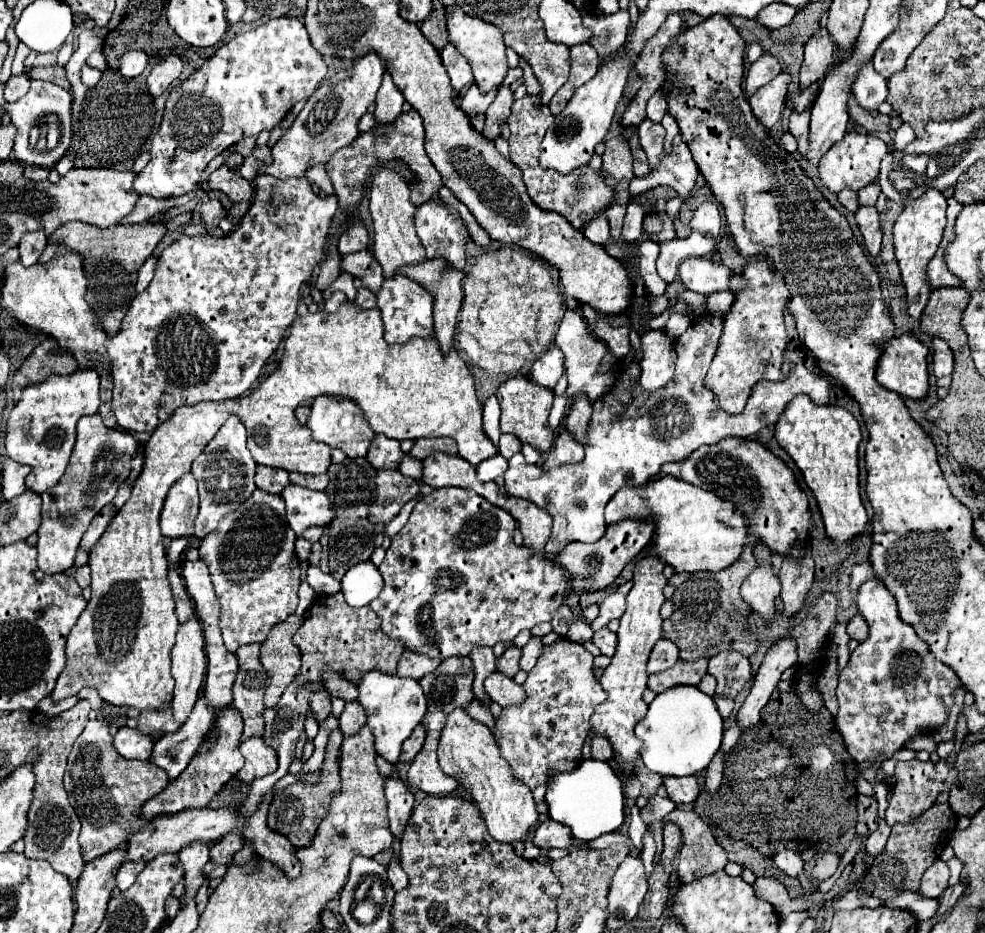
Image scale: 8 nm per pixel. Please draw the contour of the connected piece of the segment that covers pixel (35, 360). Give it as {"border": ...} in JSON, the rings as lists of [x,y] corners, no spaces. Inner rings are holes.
{"border":[[[49,338],[49,340],[41,342],[29,354],[29,358],[21,364],[21,368],[15,372],[15,376],[13,376],[15,402],[19,402],[23,388],[27,388],[31,384],[39,384],[39,382],[47,380],[47,376],[51,376],[51,374],[73,374],[77,370],[77,362],[69,352],[53,354],[53,348],[55,348],[55,340]]]}

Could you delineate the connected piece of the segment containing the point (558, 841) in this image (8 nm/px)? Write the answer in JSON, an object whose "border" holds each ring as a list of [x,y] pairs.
{"border":[[[547,818],[547,820],[543,820],[537,826],[537,830],[533,834],[533,844],[537,848],[543,848],[543,850],[551,850],[551,848],[571,848],[573,846],[573,838],[567,832],[567,828],[563,828],[559,822]]]}

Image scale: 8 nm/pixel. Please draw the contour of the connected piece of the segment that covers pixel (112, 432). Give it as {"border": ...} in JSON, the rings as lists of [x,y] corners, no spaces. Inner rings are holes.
{"border":[[[99,414],[85,416],[79,420],[77,442],[65,474],[61,476],[57,486],[41,494],[43,522],[37,530],[39,570],[43,570],[45,574],[59,574],[73,566],[75,552],[87,526],[97,516],[97,512],[115,498],[117,488],[127,480],[135,452],[137,440],[129,432],[103,426]]]}

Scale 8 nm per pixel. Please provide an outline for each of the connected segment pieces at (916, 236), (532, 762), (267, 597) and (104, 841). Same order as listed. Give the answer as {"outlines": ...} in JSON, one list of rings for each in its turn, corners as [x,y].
{"outlines":[[[[927,190],[921,198],[911,200],[909,204],[903,206],[903,212],[897,216],[897,222],[893,226],[895,256],[897,256],[897,262],[899,262],[903,286],[907,290],[907,306],[909,306],[907,312],[915,320],[921,318],[923,308],[925,308],[929,294],[931,294],[931,288],[927,288],[927,282],[923,280],[923,272],[925,272],[929,260],[935,256],[935,252],[941,244],[943,230],[945,230],[945,224],[947,224],[945,210],[947,210],[945,196],[939,190]]],[[[559,638],[543,648],[523,688],[527,700],[521,708],[503,708],[503,714],[497,718],[495,740],[511,770],[529,788],[535,788],[547,784],[551,772],[571,772],[579,764],[591,728],[591,714],[607,696],[593,676],[593,656],[567,638]]],[[[255,490],[237,510],[227,514],[219,526],[209,532],[199,546],[199,560],[203,560],[209,568],[211,582],[215,586],[215,594],[221,602],[221,632],[229,652],[237,652],[239,646],[245,644],[263,644],[269,630],[291,616],[297,608],[297,590],[301,584],[299,558],[295,554],[295,532],[285,518],[285,504],[281,496],[267,494],[263,490]]],[[[89,720],[69,754],[65,772],[65,790],[69,794],[69,802],[81,818],[79,846],[83,860],[89,862],[119,848],[135,832],[145,828],[147,820],[139,816],[139,808],[165,786],[167,774],[163,770],[155,768],[151,762],[123,758],[113,746],[109,728],[99,720]]]]}

